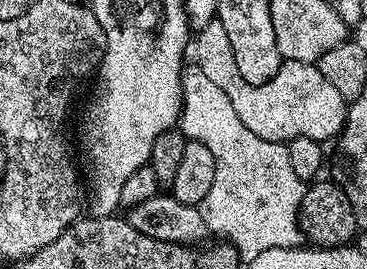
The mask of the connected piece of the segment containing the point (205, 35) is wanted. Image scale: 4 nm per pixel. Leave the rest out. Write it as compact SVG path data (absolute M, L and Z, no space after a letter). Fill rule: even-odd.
M217 20L205 24L205 28L201 28L194 35L193 54L194 50L194 65L199 66L201 72L205 72L205 76L209 76L209 80L213 80L213 84L217 84L217 88L221 88L221 92L225 92L225 96L229 96L229 100L233 103L233 109L237 111L237 116L241 116L241 124L245 124L245 128L249 128L249 132L261 136L261 140L286 144L295 138L309 136L309 140L327 144L338 139L339 133L343 131L343 125L347 119L348 99L343 98L341 92L337 92L337 88L333 88L333 84L329 84L329 80L325 80L325 76L321 76L318 65L309 62L284 61L283 65L279 67L279 71L268 82L253 86L236 72L233 48L229 48L229 36L225 32L225 27Z

